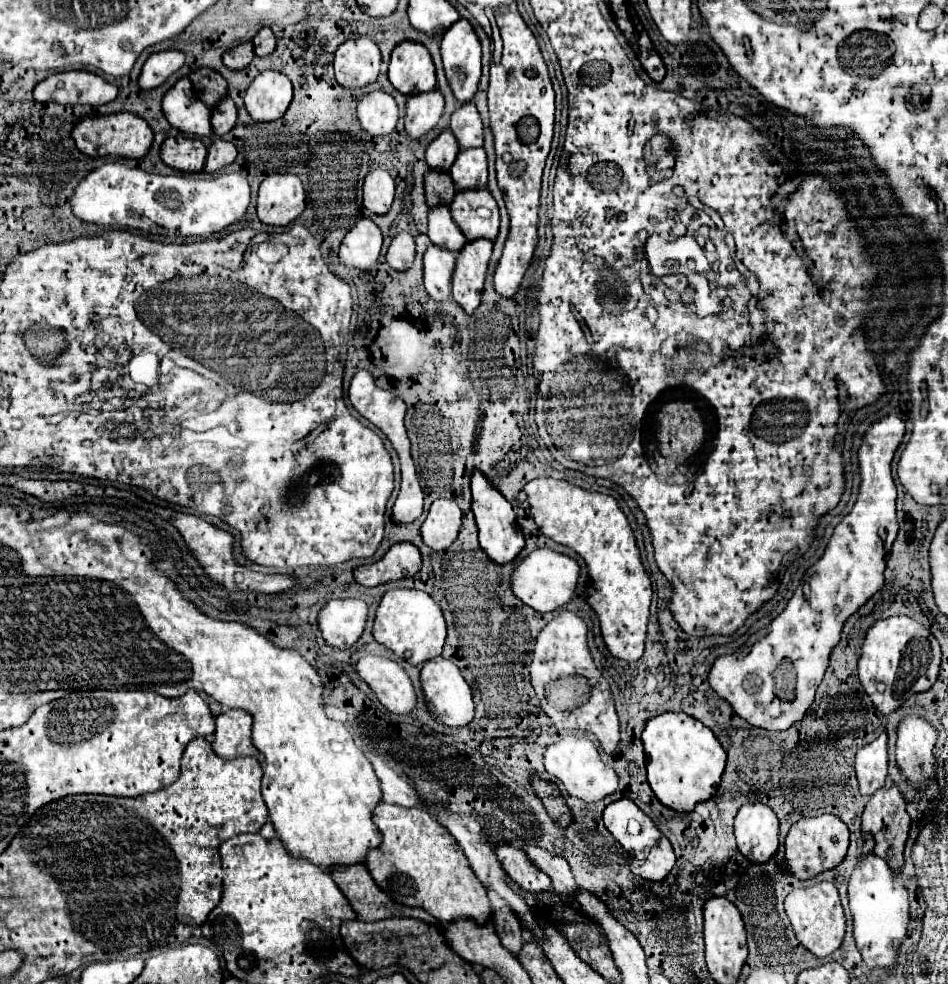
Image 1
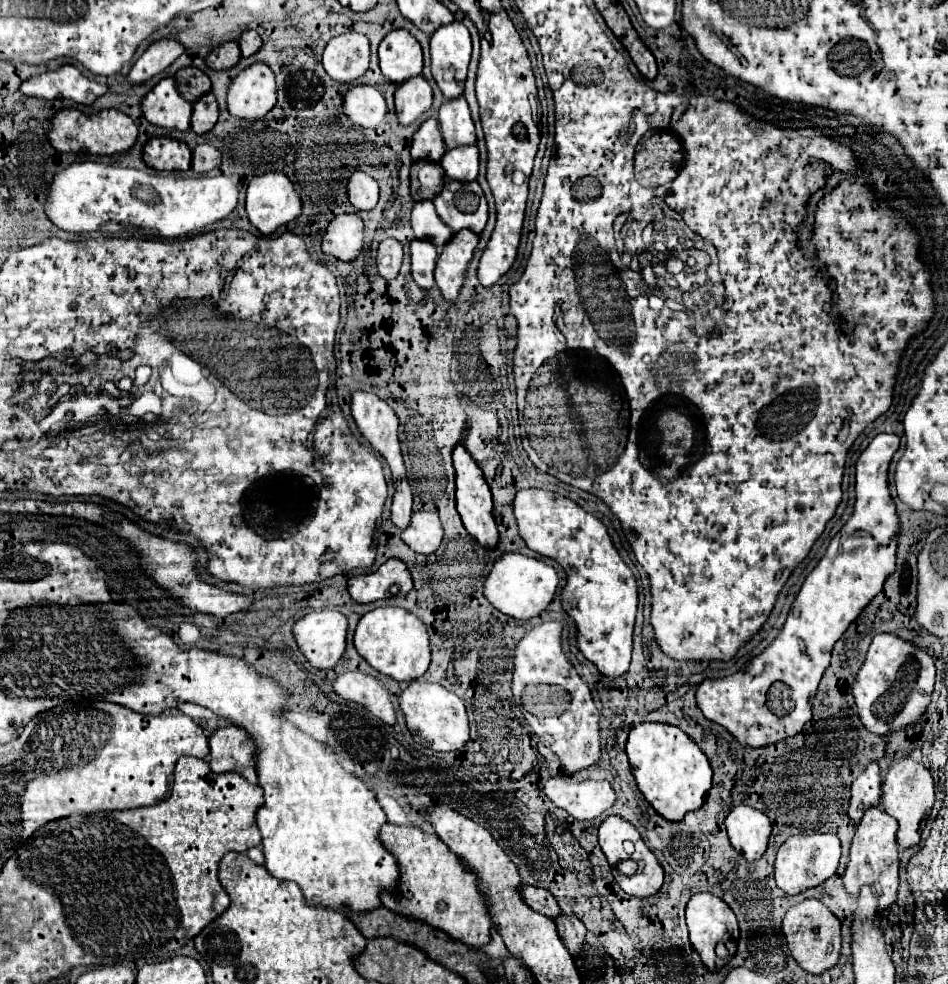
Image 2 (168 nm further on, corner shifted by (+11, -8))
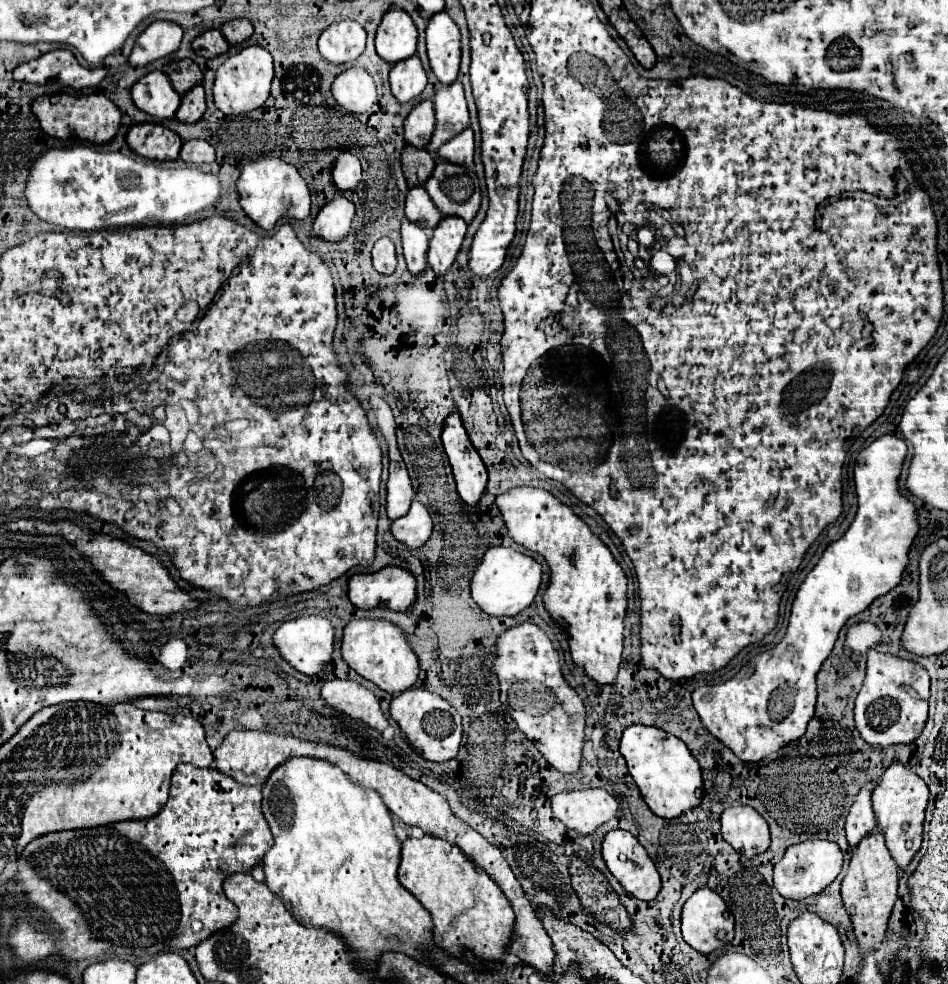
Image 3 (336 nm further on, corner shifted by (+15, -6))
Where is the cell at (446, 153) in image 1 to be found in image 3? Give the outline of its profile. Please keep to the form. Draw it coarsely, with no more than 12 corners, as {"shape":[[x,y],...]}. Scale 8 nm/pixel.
{"shape":[[418,104],[404,122],[404,138],[426,148],[434,132],[434,104]]}

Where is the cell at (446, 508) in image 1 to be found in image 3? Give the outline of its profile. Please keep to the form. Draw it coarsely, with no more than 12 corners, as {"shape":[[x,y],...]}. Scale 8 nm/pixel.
{"shape":[[426,506],[392,522],[392,534],[408,548],[424,546],[432,534]]}

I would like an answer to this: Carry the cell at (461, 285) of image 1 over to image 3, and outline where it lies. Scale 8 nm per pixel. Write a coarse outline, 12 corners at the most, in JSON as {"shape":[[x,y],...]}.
{"shape":[[458,216],[436,226],[428,264],[438,276],[452,268],[466,236]]}

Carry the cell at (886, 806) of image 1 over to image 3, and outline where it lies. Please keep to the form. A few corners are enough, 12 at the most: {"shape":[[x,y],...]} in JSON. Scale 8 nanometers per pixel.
{"shape":[[874,830],[856,844],[842,900],[862,954],[880,948],[898,864]]}

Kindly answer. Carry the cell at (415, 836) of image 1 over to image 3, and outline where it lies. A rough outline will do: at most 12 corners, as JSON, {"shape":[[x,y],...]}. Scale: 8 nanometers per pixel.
{"shape":[[402,842],[398,880],[432,940],[502,960],[512,906],[460,848]]}

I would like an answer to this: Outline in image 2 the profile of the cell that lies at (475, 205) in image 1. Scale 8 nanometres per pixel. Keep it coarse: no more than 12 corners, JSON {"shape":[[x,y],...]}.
{"shape":[[452,182],[432,200],[454,230],[480,234],[488,206],[480,184]]}

